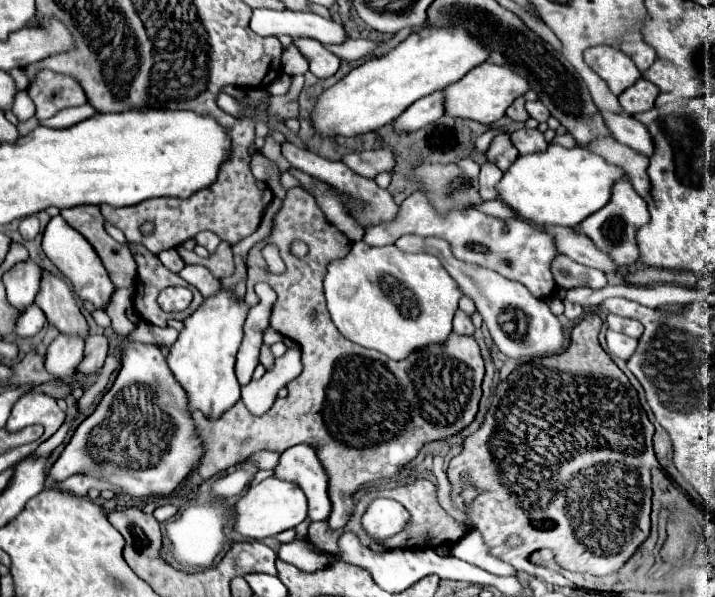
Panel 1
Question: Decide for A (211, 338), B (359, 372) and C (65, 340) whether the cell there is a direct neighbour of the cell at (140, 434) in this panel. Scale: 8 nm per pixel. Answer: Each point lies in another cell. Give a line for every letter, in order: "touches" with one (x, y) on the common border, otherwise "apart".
A: touches (177, 381)
B: touches (199, 436)
C: apart

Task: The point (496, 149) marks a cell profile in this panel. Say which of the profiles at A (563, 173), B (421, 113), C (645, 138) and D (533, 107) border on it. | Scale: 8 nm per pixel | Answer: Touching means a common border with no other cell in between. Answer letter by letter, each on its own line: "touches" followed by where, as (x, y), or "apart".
A: touches (512, 164)
B: apart
C: apart
D: apart

